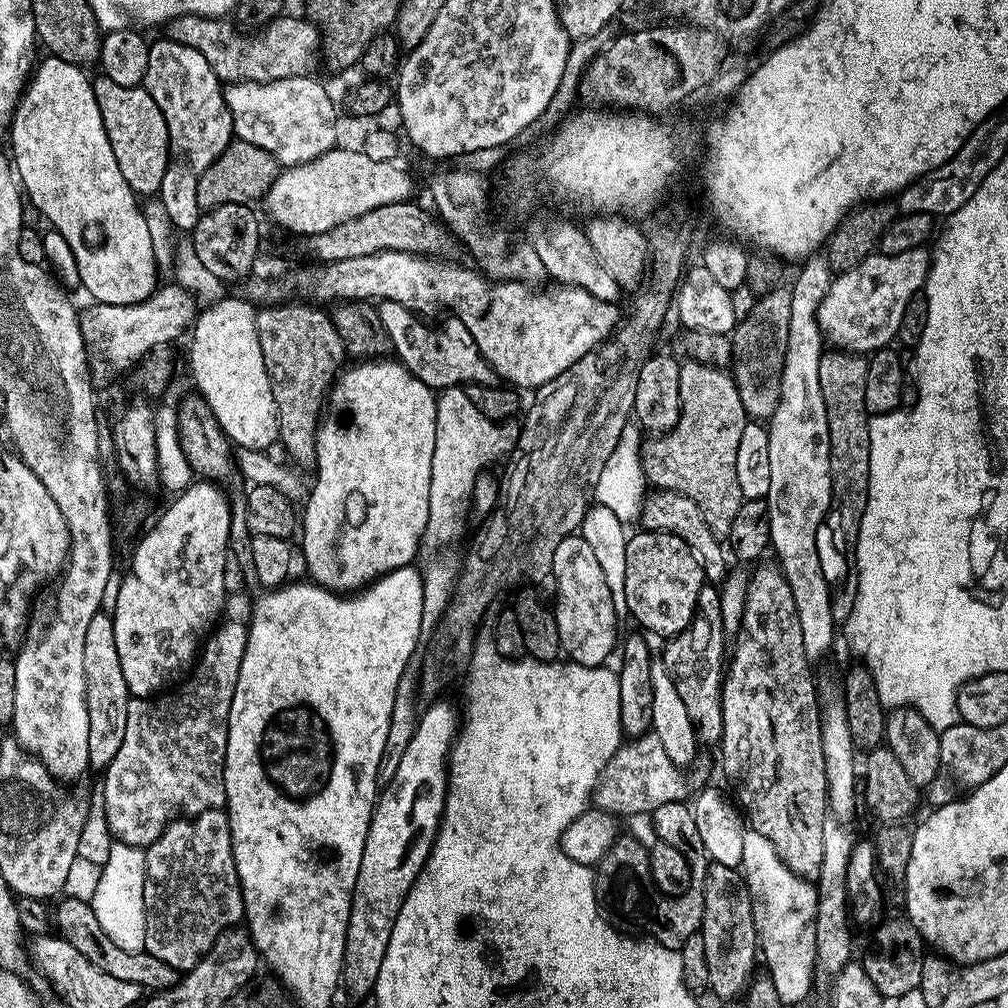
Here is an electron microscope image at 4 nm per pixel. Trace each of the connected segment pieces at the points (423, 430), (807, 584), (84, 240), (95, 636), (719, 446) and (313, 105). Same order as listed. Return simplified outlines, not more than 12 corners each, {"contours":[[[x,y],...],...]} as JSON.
{"contours":[[[395,358],[332,381],[307,575],[351,594],[421,551],[437,393]],[[833,275],[793,284],[768,421],[770,545],[817,662],[838,621],[818,562],[832,497],[817,310]],[[81,65],[35,67],[10,118],[27,201],[95,303],[160,269]],[[90,618],[88,762],[104,770],[126,738],[130,699],[114,622]],[[680,365],[678,422],[645,439],[644,479],[727,538],[745,501],[750,417],[725,369]],[[315,75],[224,88],[235,139],[277,165],[337,147]]]}

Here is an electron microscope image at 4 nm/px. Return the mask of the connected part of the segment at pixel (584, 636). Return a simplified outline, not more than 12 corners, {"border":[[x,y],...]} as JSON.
{"border":[[579,534],[554,550],[563,655],[601,667],[618,617],[602,566]]}

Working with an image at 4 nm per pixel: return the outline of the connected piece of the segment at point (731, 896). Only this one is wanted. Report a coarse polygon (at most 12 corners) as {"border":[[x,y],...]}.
{"border":[[709,863],[703,886],[711,993],[747,991],[755,903],[739,869]]}

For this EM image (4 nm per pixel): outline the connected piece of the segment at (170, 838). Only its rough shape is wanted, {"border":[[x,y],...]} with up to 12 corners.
{"border":[[224,808],[146,858],[144,951],[193,968],[244,899]]}

